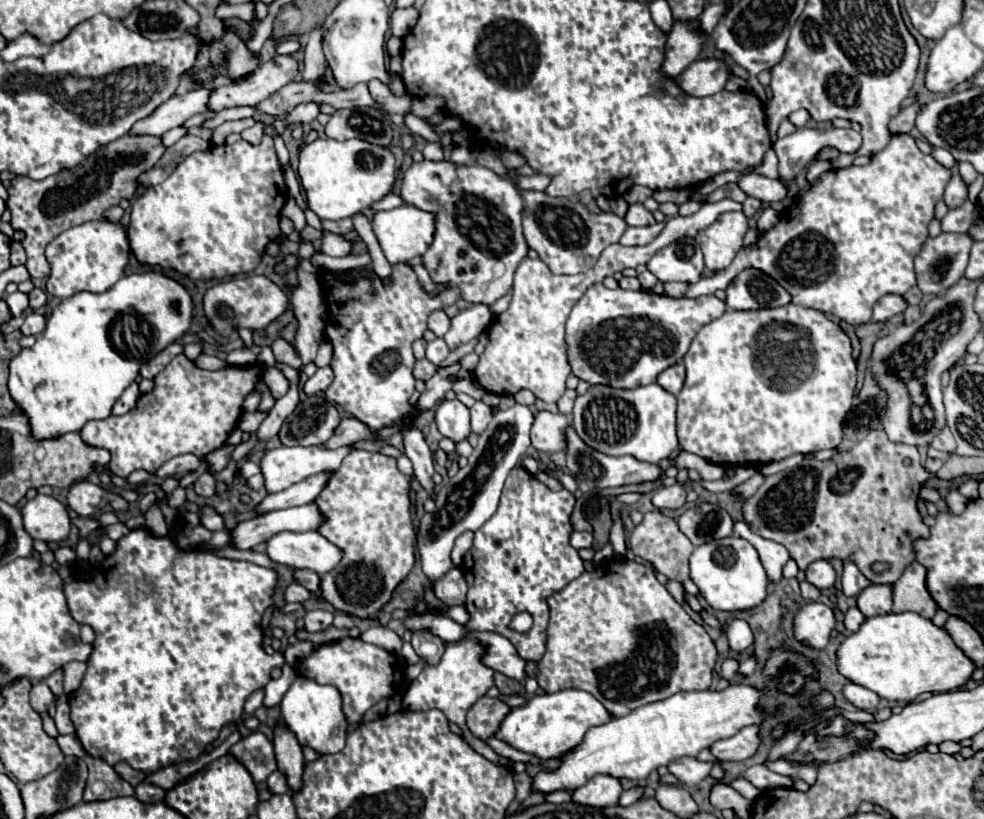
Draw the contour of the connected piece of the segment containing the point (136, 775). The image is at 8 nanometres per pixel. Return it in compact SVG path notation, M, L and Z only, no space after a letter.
M125 763L115 765L115 769L117 769L117 773L121 773L121 777L125 777L125 781L129 781L133 787L137 787L137 785L139 785L141 781L145 781L145 777L147 777L147 773L141 773L141 771L125 765Z

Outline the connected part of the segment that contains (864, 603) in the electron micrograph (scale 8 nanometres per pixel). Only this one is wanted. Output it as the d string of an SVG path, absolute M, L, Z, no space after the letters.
M869 585L857 595L857 607L865 617L885 615L891 611L893 589L889 585Z

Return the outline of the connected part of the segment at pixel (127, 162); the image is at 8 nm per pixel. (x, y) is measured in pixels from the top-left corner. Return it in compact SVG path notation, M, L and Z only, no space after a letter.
M123 135L117 141L101 147L97 153L89 155L75 169L63 169L61 173L33 181L29 177L15 177L13 185L7 189L7 209L11 211L11 227L21 231L25 239L21 241L27 253L27 271L31 277L45 279L49 275L49 263L45 261L45 245L53 241L65 229L81 225L93 219L105 219L103 211L119 205L121 199L131 199L137 191L137 177L151 169L165 147L157 137L129 137Z

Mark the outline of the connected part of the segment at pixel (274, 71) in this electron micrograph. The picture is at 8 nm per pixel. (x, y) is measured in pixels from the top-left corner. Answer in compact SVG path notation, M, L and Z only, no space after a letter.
M275 55L271 61L259 65L253 73L241 77L241 79L231 79L223 85L217 85L211 89L209 101L207 101L207 109L209 111L221 111L221 109L229 109L229 107L239 107L239 105L251 105L255 107L257 103L261 103L263 99L267 99L269 95L273 95L275 91L279 91L283 85L291 83L299 73L299 63L293 57L285 57L285 55Z

